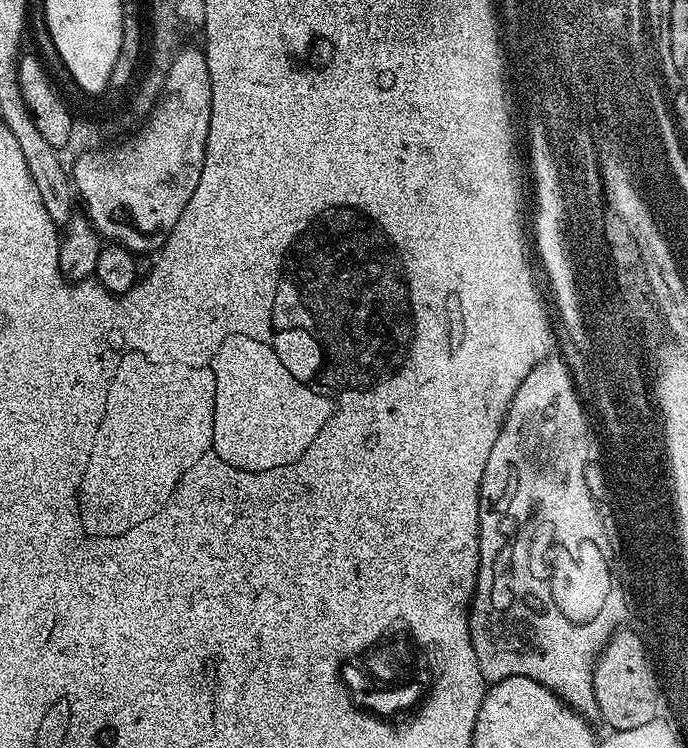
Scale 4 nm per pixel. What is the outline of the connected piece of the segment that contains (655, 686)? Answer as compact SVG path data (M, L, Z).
M620 630L603 645L596 670L593 673L596 690L596 705L599 715L609 724L609 729L622 731L634 730L643 726L658 716L656 707L662 700L662 688L658 677L645 668L639 667L639 659L646 656L647 647L643 639L640 640L632 630Z

